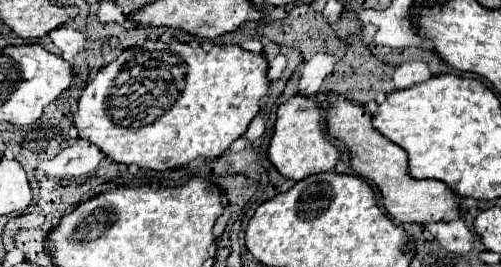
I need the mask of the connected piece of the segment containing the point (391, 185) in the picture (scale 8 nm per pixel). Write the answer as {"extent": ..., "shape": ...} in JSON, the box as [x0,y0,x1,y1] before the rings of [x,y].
{"extent":[327,94,459,222],"shape":[[[329,94],[327,130],[333,138],[341,140],[349,148],[349,164],[353,172],[377,184],[383,208],[397,222],[451,222],[459,218],[459,202],[455,192],[449,192],[439,180],[415,180],[407,174],[407,154],[403,148],[381,136],[371,126],[371,114],[347,98]]]}

